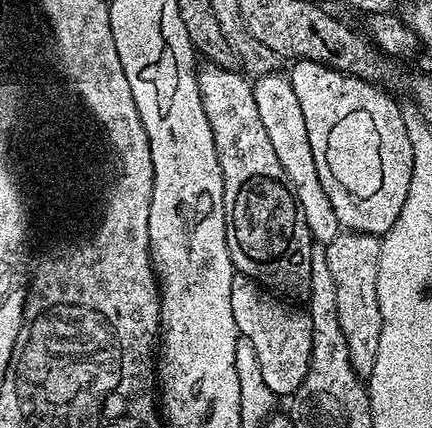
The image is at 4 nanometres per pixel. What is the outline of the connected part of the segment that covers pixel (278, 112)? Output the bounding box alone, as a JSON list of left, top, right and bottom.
[252,71,342,246]

